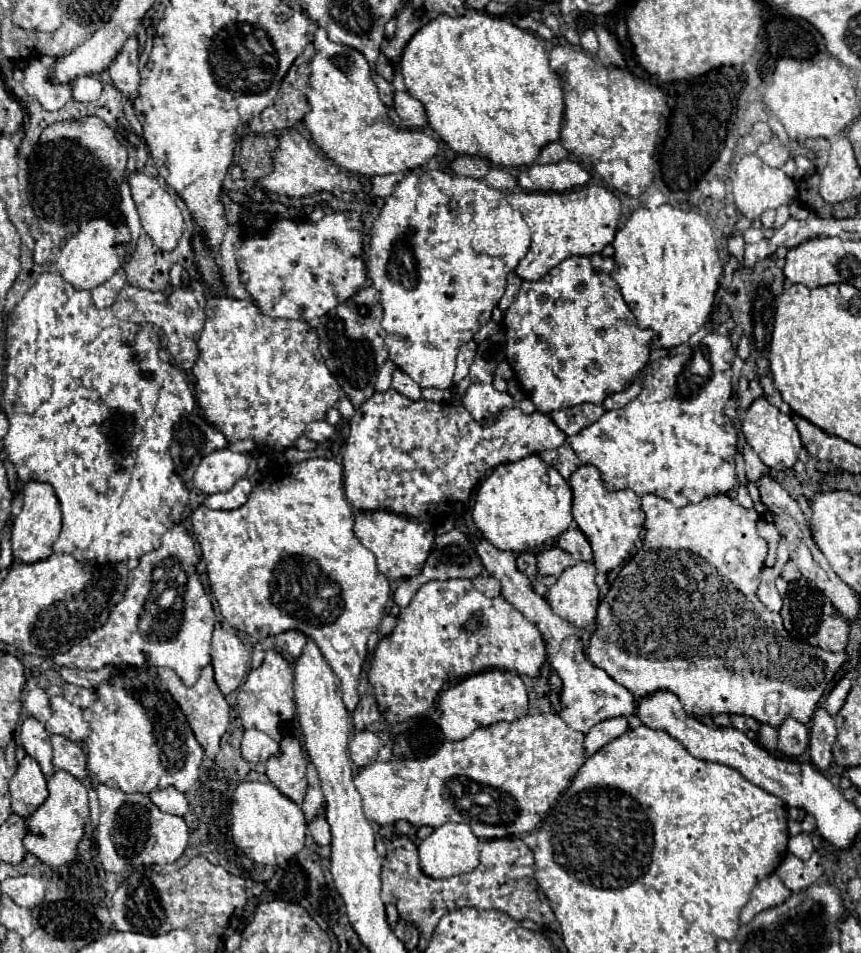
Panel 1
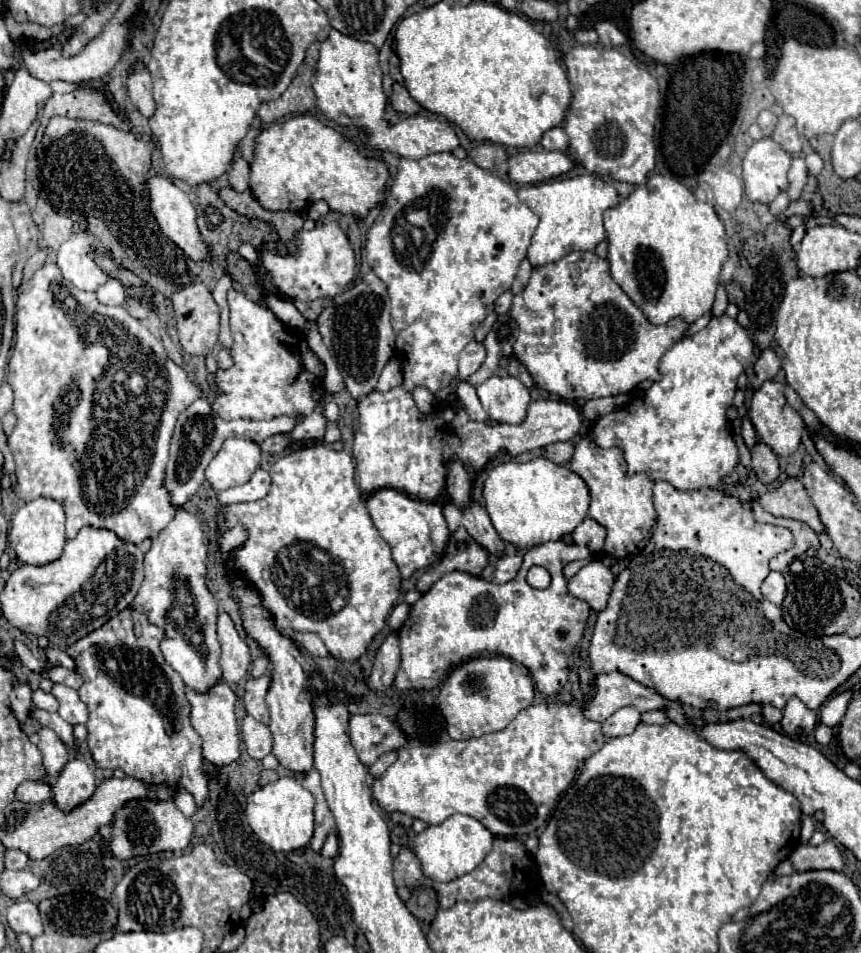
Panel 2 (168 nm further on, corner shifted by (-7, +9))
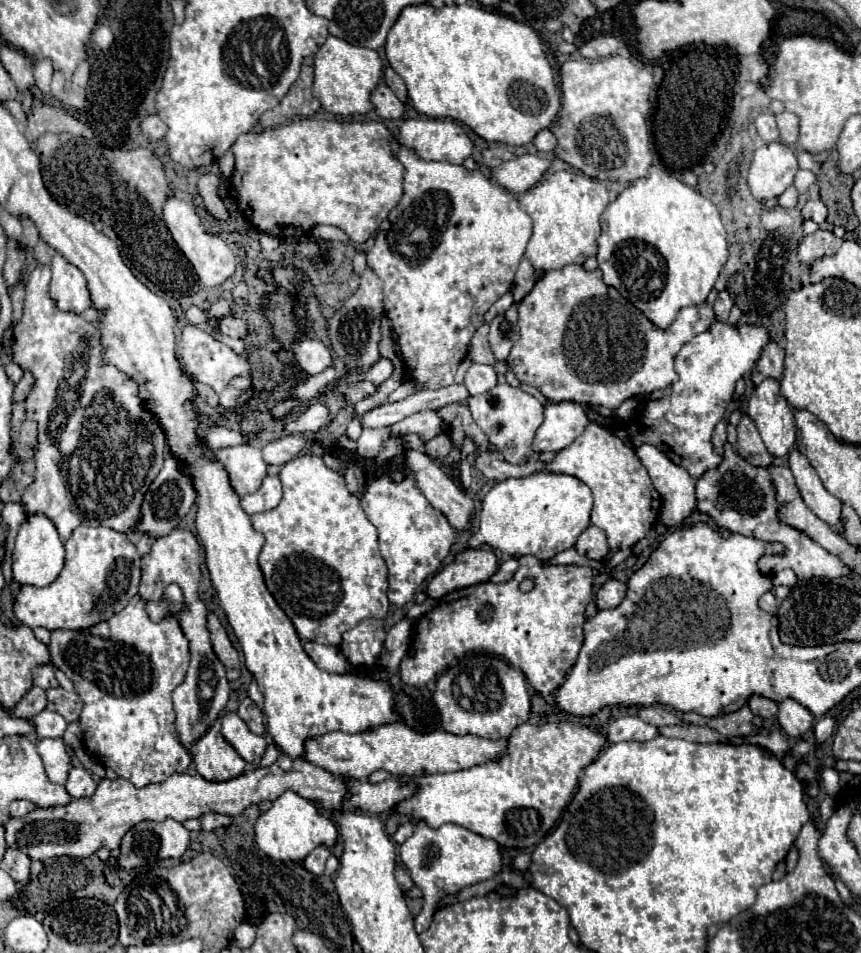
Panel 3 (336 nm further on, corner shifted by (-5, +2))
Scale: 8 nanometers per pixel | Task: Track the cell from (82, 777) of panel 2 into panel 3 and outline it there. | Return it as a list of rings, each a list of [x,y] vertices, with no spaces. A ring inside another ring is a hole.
[[[72,768],[68,782],[66,782],[66,790],[72,798],[84,798],[84,796],[92,796],[96,790],[96,782],[92,778],[92,774],[84,768]]]

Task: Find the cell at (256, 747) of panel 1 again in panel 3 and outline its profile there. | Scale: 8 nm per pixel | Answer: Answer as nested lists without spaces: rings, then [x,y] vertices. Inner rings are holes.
[[[236,712],[222,714],[222,736],[248,764],[258,764],[268,746],[268,740],[252,734]]]

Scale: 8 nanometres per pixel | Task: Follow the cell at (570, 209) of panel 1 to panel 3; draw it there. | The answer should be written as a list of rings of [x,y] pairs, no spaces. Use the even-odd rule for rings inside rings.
[[[573,171],[554,172],[518,200],[520,208],[532,218],[532,238],[522,258],[528,258],[534,268],[554,270],[568,264],[582,264],[586,258],[596,256],[596,240],[600,236],[598,220],[610,202],[608,190],[600,180]]]

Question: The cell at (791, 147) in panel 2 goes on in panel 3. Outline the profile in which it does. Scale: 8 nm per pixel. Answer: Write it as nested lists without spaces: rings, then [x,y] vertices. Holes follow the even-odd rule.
[[[782,112],[776,116],[778,122],[778,130],[780,130],[780,138],[784,144],[794,146],[798,140],[798,116],[794,112]]]

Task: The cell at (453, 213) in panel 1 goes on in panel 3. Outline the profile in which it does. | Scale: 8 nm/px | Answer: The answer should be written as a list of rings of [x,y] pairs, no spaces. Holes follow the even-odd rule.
[[[400,146],[398,150],[398,160],[404,164],[406,168],[406,176],[404,176],[404,196],[398,202],[398,206],[388,214],[388,218],[380,224],[380,230],[376,232],[376,244],[374,248],[368,252],[368,266],[382,278],[384,282],[384,312],[386,318],[392,322],[392,328],[398,334],[398,346],[400,346],[400,356],[404,360],[404,364],[408,364],[410,370],[410,380],[414,380],[420,388],[444,388],[450,386],[454,382],[454,374],[458,364],[466,358],[468,354],[468,346],[470,340],[476,332],[476,328],[480,324],[484,324],[484,314],[486,310],[500,298],[504,296],[514,282],[514,274],[516,268],[524,256],[526,244],[532,236],[532,218],[518,206],[518,200],[514,194],[510,194],[508,190],[504,190],[502,186],[498,186],[496,182],[492,182],[490,178],[486,178],[482,172],[470,172],[464,166],[454,166],[448,162],[426,162],[420,156],[416,156],[414,150]]]

